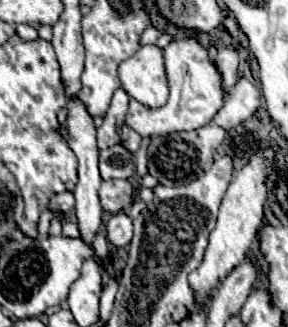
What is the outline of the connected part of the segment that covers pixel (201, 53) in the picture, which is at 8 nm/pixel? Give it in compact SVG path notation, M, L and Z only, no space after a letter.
M186 38L180 42L170 42L162 52L164 52L166 76L168 76L168 86L170 86L168 102L158 110L150 110L138 104L136 100L130 100L130 108L126 114L126 126L136 130L142 138L166 136L170 132L180 132L180 130L198 130L210 124L216 112L224 104L220 74L216 66L208 60L208 52L198 40Z

